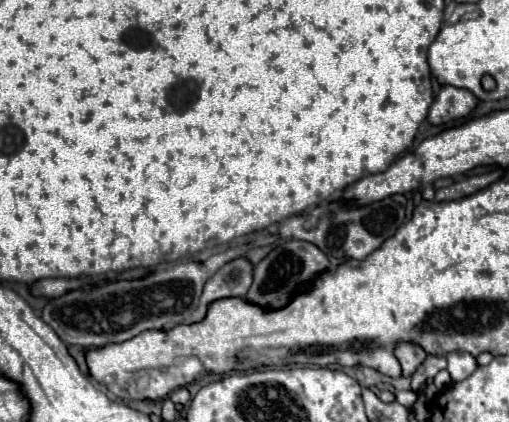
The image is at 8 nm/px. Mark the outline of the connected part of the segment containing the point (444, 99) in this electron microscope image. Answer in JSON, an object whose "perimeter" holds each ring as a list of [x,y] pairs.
{"perimeter":[[[442,86],[436,100],[430,106],[428,122],[430,124],[446,124],[458,118],[466,118],[476,106],[478,98],[470,94],[470,90],[462,90],[456,86]]]}

